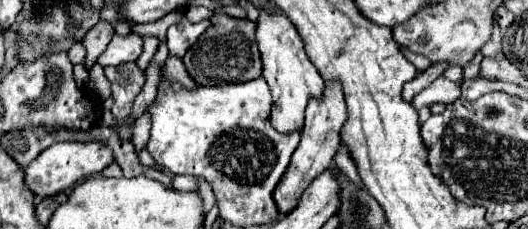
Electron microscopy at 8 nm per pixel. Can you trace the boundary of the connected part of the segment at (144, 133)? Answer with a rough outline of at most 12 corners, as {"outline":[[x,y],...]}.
{"outline":[[150,113],[134,123],[132,143],[140,151],[150,139]]}

